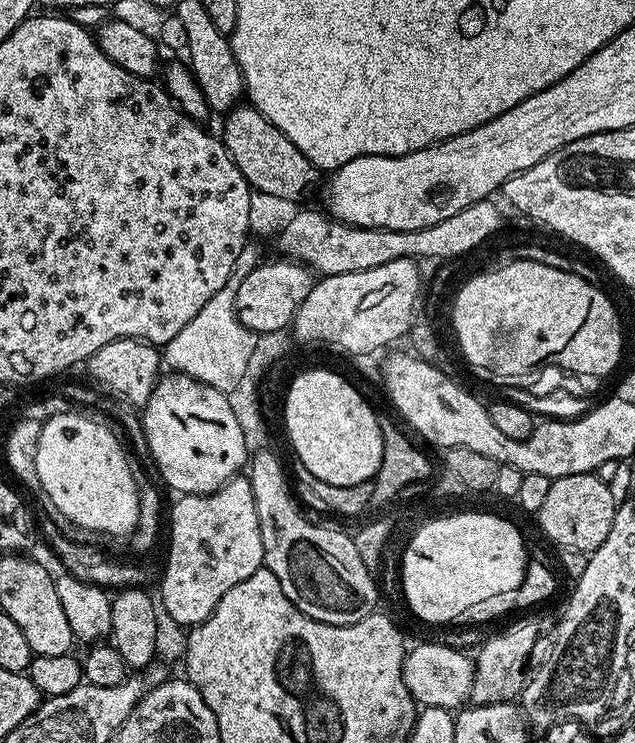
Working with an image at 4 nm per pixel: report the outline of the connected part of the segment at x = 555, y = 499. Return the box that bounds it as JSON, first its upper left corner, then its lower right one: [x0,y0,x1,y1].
[538,472,618,554]

